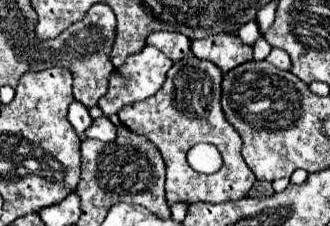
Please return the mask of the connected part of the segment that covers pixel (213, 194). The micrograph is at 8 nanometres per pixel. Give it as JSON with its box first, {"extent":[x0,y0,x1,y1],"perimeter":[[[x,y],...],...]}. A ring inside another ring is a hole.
{"extent":[117,56,255,206],"perimeter":[[[189,56],[181,62],[175,62],[167,72],[163,88],[137,104],[125,106],[117,116],[119,120],[135,134],[149,138],[161,152],[167,166],[167,184],[165,198],[173,206],[177,202],[195,204],[195,202],[227,202],[245,198],[255,182],[255,174],[245,164],[241,156],[241,136],[225,120],[221,110],[221,70],[209,60],[199,60]],[[209,142],[215,144],[223,156],[223,166],[215,174],[195,172],[187,164],[187,152],[193,144]]]}

